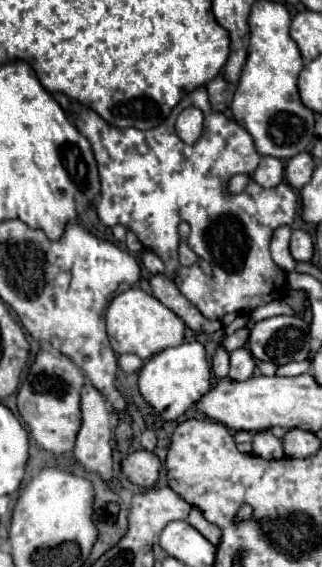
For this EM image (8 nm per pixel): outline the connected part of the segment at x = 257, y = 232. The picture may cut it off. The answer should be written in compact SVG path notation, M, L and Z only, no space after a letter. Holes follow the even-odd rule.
M204 85L188 93L162 125L146 131L136 127L118 129L78 101L72 101L66 113L90 141L98 163L102 189L96 213L100 221L106 227L120 223L134 231L144 249L164 261L166 275L204 317L222 319L232 311L248 315L252 309L286 295L286 271L274 265L268 245L276 227L294 221L298 197L288 183L262 189L252 179L242 193L234 195L226 191L232 175L254 173L260 155L246 129L224 113L212 111ZM188 105L204 113L204 129L194 145L186 145L174 129L176 117ZM182 221L190 225L188 247L208 261L212 269L210 277L200 265L184 267L178 263L178 225Z

